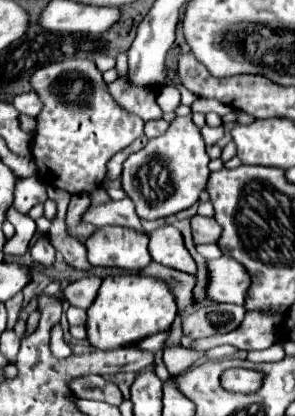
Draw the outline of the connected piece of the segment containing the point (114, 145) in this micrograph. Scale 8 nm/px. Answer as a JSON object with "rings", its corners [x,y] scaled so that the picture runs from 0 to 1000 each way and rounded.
{"rings":[[[244,139],[210,149],[176,149],[102,183],[108,216],[142,240],[142,264],[122,284],[122,322],[108,341],[108,380],[129,399],[129,423],[142,438],[224,457],[237,466],[305,466],[353,433],[353,394],[400,361],[441,351],[468,327],[488,322],[488,288],[461,274],[414,260],[366,221],[366,202],[346,188],[346,173],[312,144]]]}

